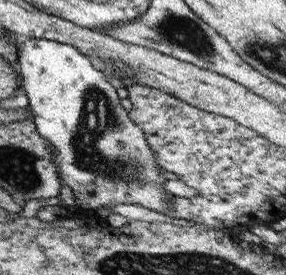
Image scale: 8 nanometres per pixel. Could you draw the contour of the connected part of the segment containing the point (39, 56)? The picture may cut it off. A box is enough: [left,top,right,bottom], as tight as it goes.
[16,38,174,214]

